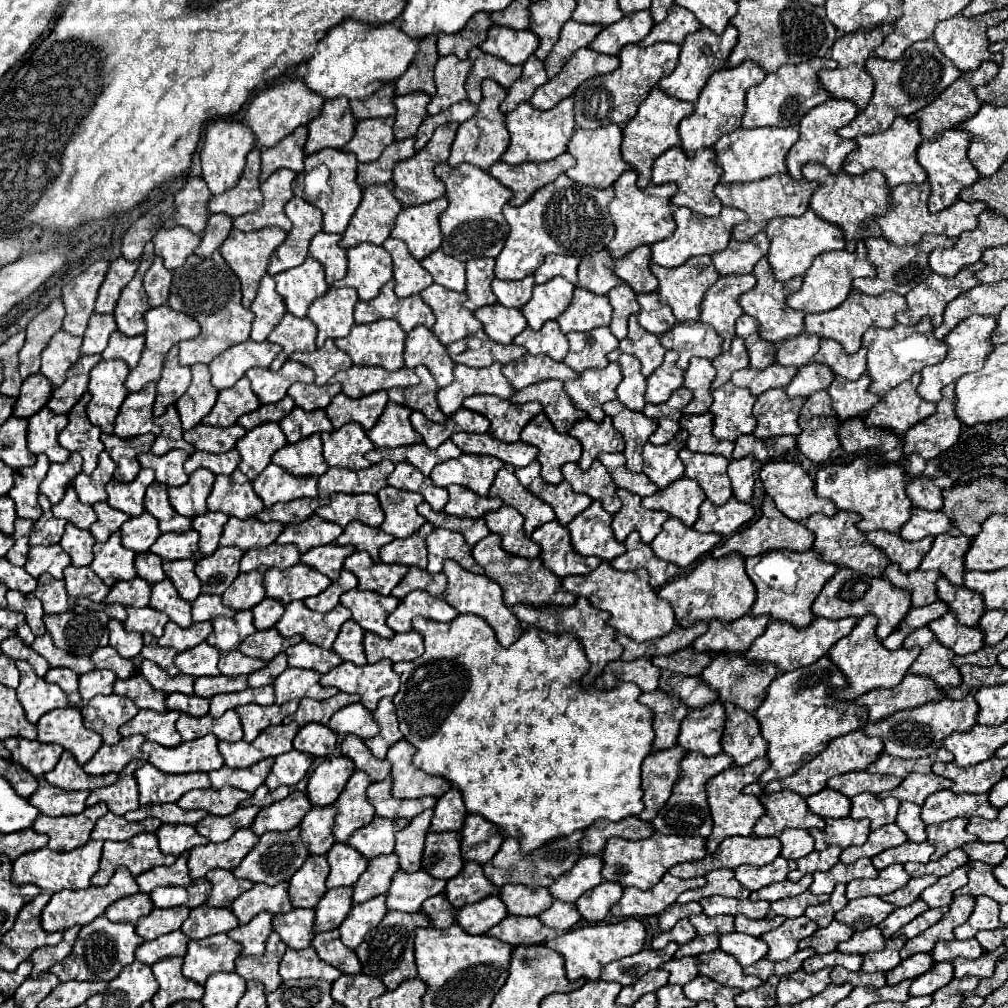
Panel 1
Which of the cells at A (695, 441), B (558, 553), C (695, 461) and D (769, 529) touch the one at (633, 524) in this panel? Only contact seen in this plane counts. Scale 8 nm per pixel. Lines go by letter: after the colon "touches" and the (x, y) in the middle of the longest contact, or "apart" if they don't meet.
A: apart
B: apart
C: apart
D: apart

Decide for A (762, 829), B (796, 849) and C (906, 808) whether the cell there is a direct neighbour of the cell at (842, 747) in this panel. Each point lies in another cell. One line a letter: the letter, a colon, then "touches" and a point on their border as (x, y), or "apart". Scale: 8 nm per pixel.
A: touches (782, 790)
B: apart
C: apart

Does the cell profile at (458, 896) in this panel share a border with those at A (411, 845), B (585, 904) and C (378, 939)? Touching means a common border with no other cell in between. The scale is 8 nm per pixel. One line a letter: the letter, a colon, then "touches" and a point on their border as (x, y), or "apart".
A: apart
B: apart
C: apart

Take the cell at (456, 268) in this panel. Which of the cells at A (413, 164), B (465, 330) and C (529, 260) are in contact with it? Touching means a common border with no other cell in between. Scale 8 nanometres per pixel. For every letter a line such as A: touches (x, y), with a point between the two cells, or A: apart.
A: apart
B: touches (449, 288)
C: apart

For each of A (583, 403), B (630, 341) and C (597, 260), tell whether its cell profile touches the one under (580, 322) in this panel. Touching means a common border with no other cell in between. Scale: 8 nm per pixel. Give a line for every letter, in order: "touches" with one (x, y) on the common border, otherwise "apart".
A: apart
B: apart
C: touches (591, 291)

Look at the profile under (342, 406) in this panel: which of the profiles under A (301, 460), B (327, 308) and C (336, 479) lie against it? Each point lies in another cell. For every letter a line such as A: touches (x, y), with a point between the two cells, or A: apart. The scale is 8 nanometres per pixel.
A: apart
B: apart
C: apart

